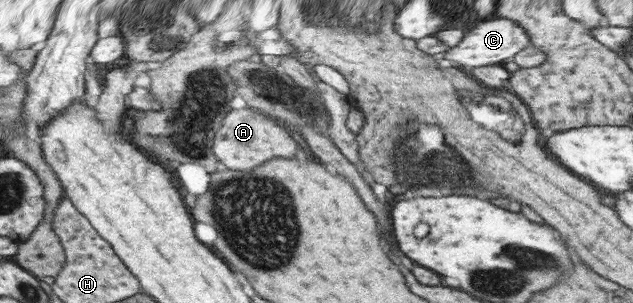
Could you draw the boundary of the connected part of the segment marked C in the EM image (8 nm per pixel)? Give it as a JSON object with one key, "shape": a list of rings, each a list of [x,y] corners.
{"shape":[[[491,17],[480,20],[474,28],[465,33],[456,46],[444,51],[441,57],[446,64],[467,71],[480,66],[504,64],[506,58],[514,57],[528,44],[528,37],[518,22],[514,22],[512,19]]]}

